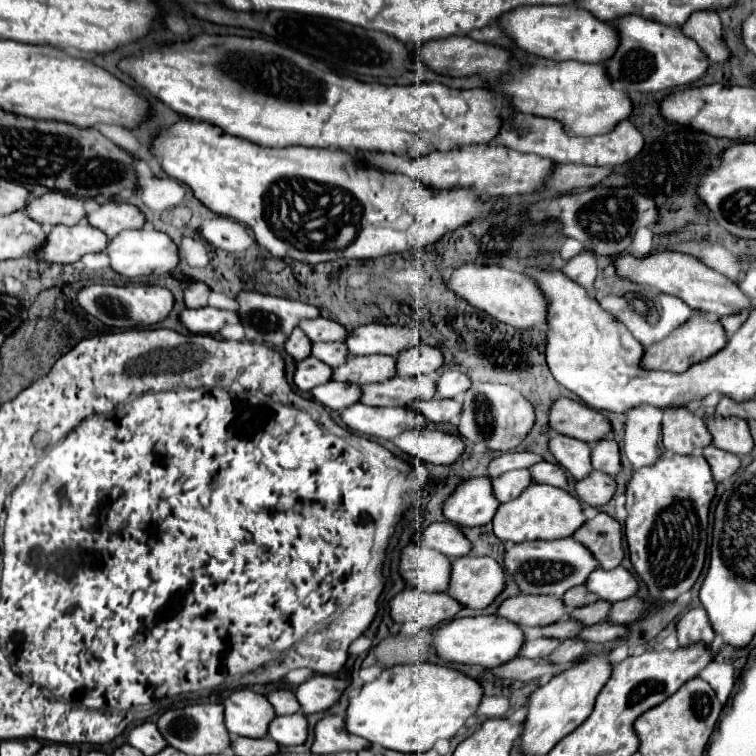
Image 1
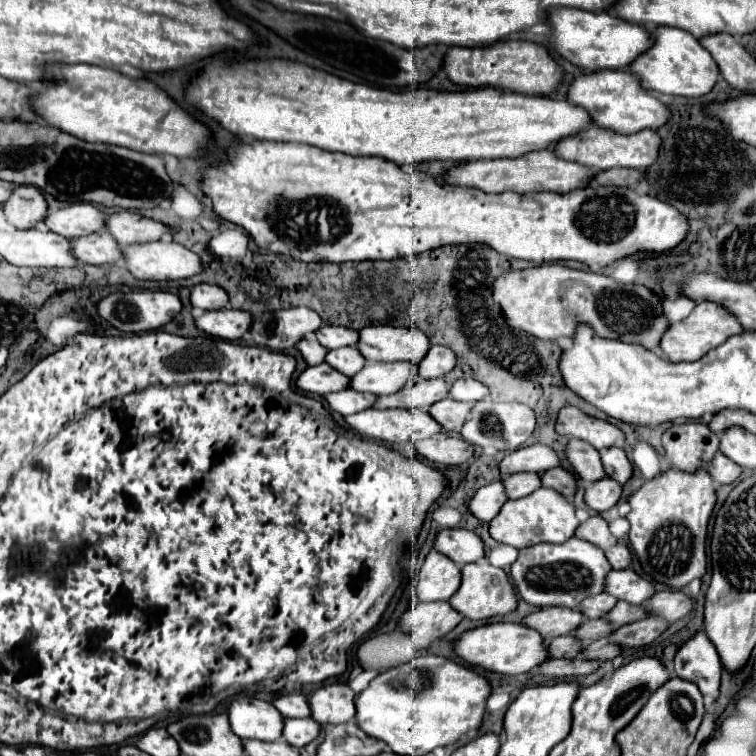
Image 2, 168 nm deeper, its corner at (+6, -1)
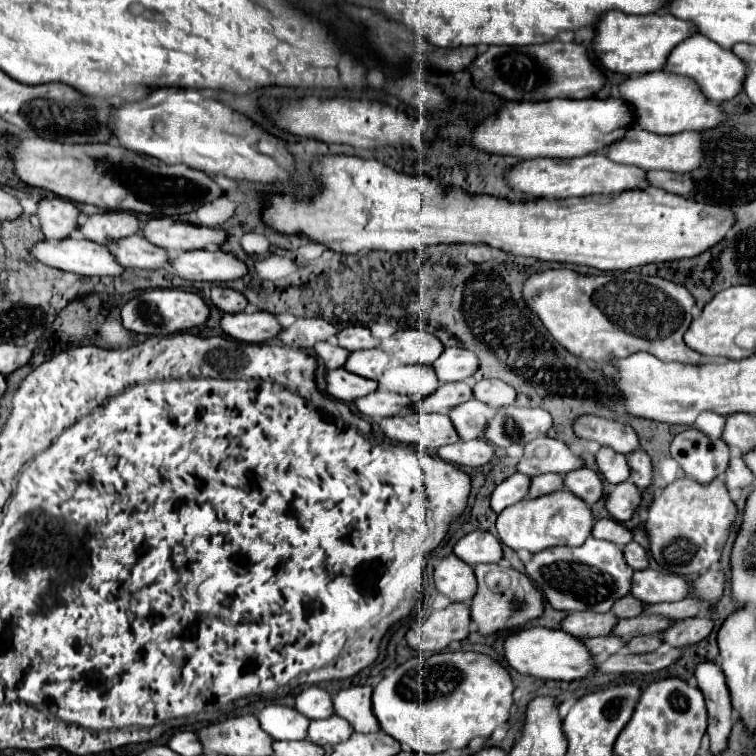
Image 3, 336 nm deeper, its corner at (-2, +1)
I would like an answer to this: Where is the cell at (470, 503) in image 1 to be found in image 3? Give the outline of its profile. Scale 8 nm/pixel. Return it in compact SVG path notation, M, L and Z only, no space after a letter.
M514 473L508 479L504 479L492 493L490 497L490 507L494 513L504 511L508 505L514 505L518 501L522 501L528 495L528 487L530 487L530 477L522 475L522 473Z

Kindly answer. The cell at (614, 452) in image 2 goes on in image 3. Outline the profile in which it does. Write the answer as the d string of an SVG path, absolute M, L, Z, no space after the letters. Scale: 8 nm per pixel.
M638 449L638 451L632 451L626 459L630 465L630 481L640 489L648 487L652 483L652 461L648 453Z

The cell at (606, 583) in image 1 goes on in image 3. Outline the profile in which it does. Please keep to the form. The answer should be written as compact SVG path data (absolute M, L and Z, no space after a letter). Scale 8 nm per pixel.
M652 569L634 571L630 593L642 603L664 603L680 601L690 595L690 583L680 575L664 575Z

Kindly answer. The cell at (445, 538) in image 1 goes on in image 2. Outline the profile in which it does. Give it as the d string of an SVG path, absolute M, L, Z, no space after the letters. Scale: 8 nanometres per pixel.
M444 529L444 531L440 531L434 547L436 547L436 551L444 553L460 567L484 557L484 551L482 551L484 543L482 543L480 535L476 535L474 531L468 531L468 529Z

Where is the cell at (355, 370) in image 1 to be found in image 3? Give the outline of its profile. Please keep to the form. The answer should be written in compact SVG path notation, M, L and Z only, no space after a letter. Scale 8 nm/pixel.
M396 365L390 367L386 375L382 375L382 379L376 381L380 389L416 399L430 395L438 387L438 377L432 365Z

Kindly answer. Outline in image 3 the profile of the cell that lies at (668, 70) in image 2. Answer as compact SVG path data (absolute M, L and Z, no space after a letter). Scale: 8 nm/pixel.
M694 33L670 51L670 55L666 59L666 65L664 65L664 71L678 73L678 75L684 75L684 77L692 79L694 83L698 83L700 91L710 101L720 103L720 101L728 101L728 99L738 95L738 91L742 89L744 75L746 75L746 65L732 51L722 49L720 45L716 45L714 41L710 41L702 33Z

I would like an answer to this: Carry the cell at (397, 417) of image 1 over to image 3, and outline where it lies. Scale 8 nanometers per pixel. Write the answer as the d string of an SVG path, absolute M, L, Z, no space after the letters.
M404 411L402 415L382 419L380 429L392 441L414 443L426 449L438 449L460 439L448 415L438 413Z

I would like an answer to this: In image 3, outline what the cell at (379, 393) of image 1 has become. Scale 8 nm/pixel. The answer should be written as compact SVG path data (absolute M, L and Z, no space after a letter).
M462 381L462 383L442 383L434 395L424 397L420 403L414 405L414 409L426 411L426 413L448 413L452 407L472 399L472 383Z

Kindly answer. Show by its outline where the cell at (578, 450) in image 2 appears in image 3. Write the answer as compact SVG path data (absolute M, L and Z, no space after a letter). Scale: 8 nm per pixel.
M600 447L598 449L596 463L598 463L598 469L604 475L604 479L608 479L608 483L612 483L612 485L622 483L630 477L630 467L628 467L626 455L616 453L610 447Z

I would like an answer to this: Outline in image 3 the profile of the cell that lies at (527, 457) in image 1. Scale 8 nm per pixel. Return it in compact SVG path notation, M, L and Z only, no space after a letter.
M538 437L524 447L524 455L518 461L516 469L528 477L540 473L568 473L580 469L584 461L576 457L566 443L552 437Z

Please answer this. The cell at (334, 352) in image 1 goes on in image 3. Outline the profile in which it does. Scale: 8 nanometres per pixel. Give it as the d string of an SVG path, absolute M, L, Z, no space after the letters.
M362 349L362 351L352 351L348 355L344 369L366 379L376 379L380 373L388 369L388 365L390 365L390 357L384 351Z

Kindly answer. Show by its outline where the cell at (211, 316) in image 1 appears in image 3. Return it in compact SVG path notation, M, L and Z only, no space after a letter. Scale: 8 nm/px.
M268 311L224 313L220 319L220 327L226 335L244 343L268 341L282 331L282 325Z

